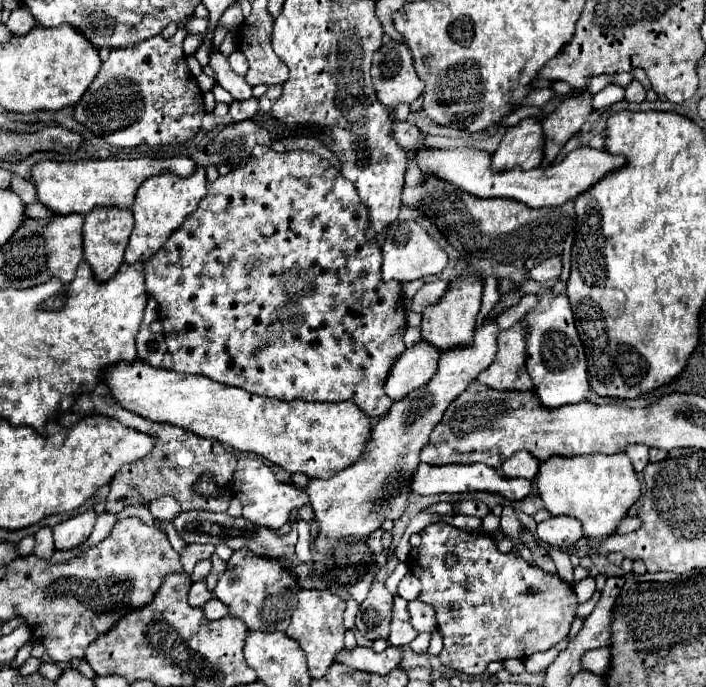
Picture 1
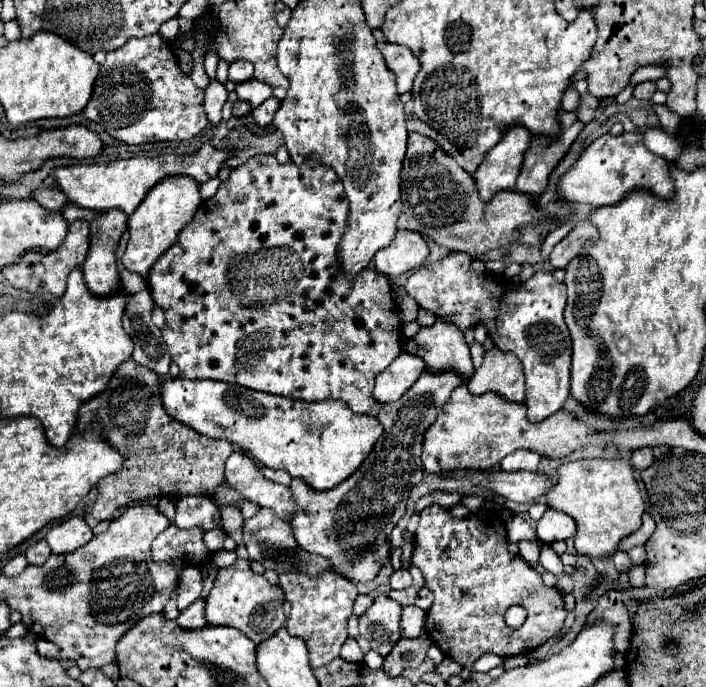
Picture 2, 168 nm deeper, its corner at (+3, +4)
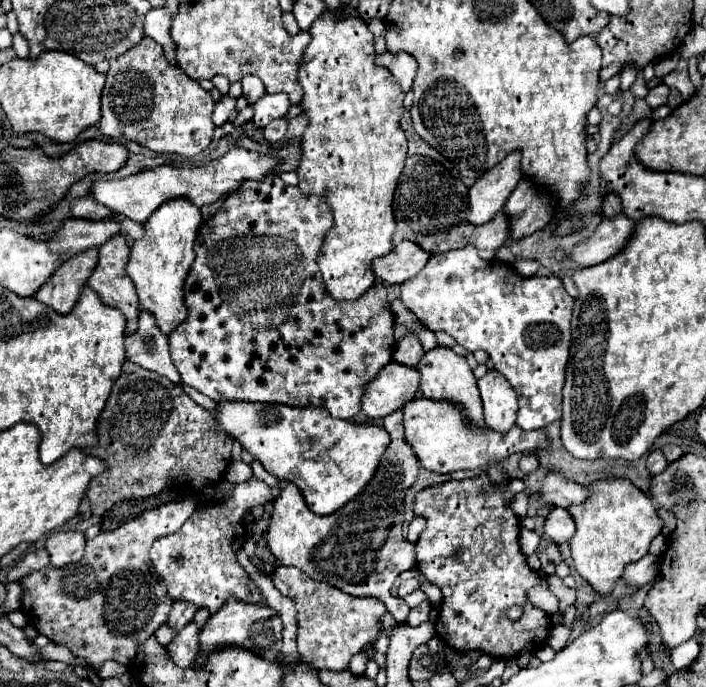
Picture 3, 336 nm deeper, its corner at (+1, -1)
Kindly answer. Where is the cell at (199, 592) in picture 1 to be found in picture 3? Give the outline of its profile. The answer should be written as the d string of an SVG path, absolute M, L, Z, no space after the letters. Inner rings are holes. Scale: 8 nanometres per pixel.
M173 601L173 609L171 609L171 615L169 615L169 625L175 629L175 631L181 631L185 627L185 623L189 623L193 619L197 611L197 605L189 603L189 601Z

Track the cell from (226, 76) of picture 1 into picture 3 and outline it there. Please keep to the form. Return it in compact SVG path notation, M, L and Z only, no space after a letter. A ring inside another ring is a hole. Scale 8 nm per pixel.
M265 93L259 101L255 101L251 107L255 111L253 115L253 123L257 127L265 127L271 119L277 119L277 117L283 117L289 109L291 101L285 93L277 93L277 95L269 95Z

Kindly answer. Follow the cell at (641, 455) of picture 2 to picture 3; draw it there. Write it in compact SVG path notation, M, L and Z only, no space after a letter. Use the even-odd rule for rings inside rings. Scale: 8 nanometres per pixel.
M659 449L649 453L649 457L647 457L647 469L649 469L651 475L661 473L665 467L667 467L667 461L665 461L665 457L663 457L663 453Z

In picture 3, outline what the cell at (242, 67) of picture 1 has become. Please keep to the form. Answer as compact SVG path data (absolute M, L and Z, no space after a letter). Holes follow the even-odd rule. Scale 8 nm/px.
M245 75L241 79L241 85L243 85L243 95L247 97L249 103L255 103L265 93L265 87L257 75Z

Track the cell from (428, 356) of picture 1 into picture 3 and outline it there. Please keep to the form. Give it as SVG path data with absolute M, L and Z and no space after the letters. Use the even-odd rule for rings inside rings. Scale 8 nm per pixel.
M397 361L387 363L381 369L381 375L369 383L363 395L363 413L371 419L383 419L393 411L401 409L411 401L421 383L421 371Z

